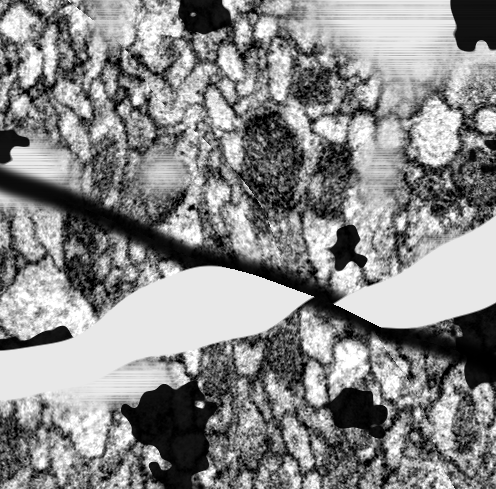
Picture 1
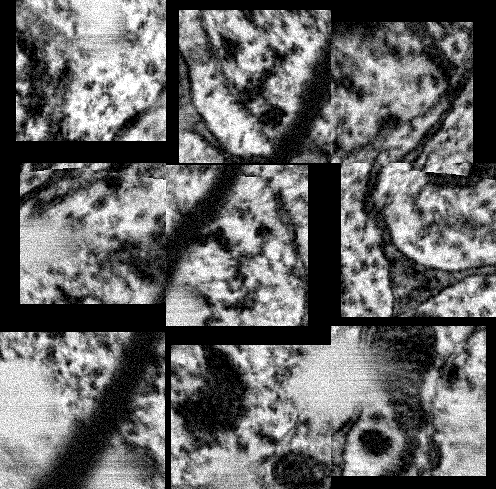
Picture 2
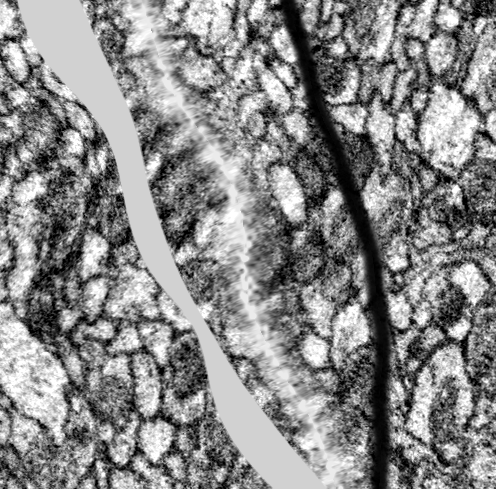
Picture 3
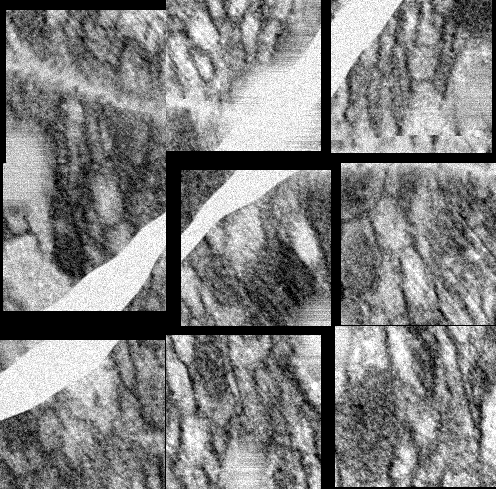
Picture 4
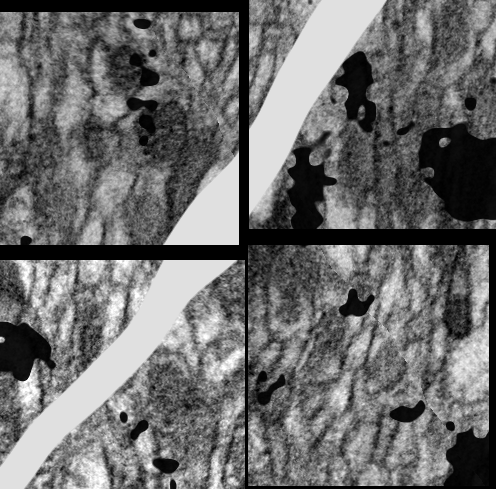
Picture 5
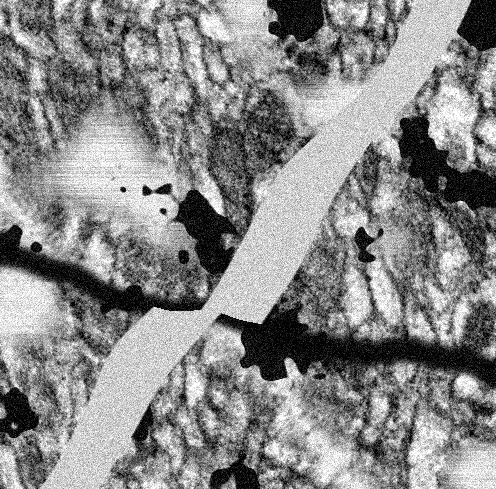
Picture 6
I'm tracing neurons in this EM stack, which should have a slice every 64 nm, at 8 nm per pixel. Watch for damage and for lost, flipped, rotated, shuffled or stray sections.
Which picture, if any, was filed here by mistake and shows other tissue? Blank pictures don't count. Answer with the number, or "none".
2

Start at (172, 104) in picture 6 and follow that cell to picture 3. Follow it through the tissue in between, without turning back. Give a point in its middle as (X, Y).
(255, 103)

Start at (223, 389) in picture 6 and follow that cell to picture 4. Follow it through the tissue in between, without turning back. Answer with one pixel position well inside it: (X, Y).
(220, 438)

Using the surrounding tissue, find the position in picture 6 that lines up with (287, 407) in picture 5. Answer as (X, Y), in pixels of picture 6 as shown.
(247, 406)

